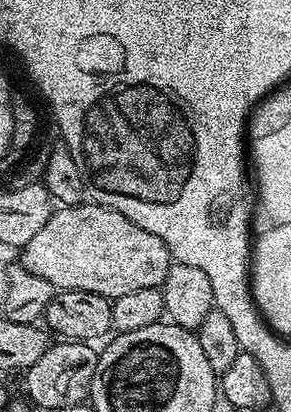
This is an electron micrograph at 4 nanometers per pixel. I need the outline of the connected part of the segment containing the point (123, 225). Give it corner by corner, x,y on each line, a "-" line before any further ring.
95,202
57,207
46,226
42,226
42,230
38,230
38,234
34,234
34,238
24,244
18,260
26,270
30,270
30,274
46,278
46,282
53,284
59,291
86,290
90,294
107,296
111,301
134,290
159,288
166,278
166,270
174,263
162,238
154,238
150,230
134,226
130,218

